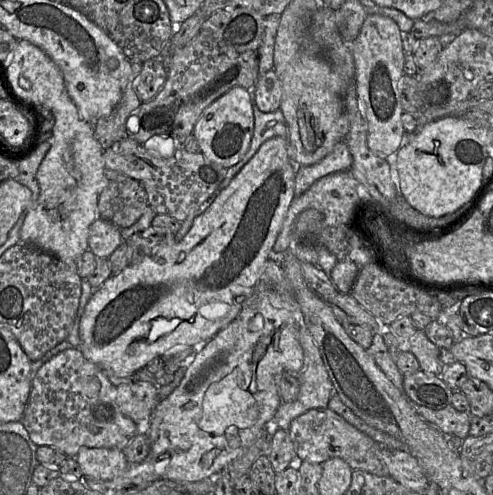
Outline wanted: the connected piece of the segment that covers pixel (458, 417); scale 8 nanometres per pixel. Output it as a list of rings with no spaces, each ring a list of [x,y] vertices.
[[[451,405],[441,410],[418,406],[418,414],[449,435],[463,441],[469,436],[471,414],[459,412]]]

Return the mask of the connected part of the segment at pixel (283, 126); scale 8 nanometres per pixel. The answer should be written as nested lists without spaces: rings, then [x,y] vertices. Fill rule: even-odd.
[[[255,85],[246,89],[250,94],[255,118],[251,144],[243,158],[237,164],[227,169],[227,174],[216,191],[224,190],[230,184],[233,178],[252,159],[265,141],[276,136],[288,138],[288,125],[281,109],[279,108],[270,113],[262,112],[255,100]]]

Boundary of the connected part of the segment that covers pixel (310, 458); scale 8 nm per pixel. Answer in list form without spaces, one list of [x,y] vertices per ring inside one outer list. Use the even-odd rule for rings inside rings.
[[[328,408],[310,409],[296,417],[291,422],[288,432],[294,444],[297,461],[322,464],[331,458],[340,458],[352,470],[363,470],[380,477],[389,476],[388,467],[383,459],[383,449],[386,448]]]

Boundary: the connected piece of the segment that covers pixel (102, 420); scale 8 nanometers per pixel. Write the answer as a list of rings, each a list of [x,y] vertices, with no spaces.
[[[74,347],[50,358],[33,375],[29,399],[21,422],[35,445],[50,446],[67,457],[75,457],[83,447],[123,450],[140,432],[139,426],[119,409],[116,387],[110,383],[104,371],[86,359],[80,349]]]

